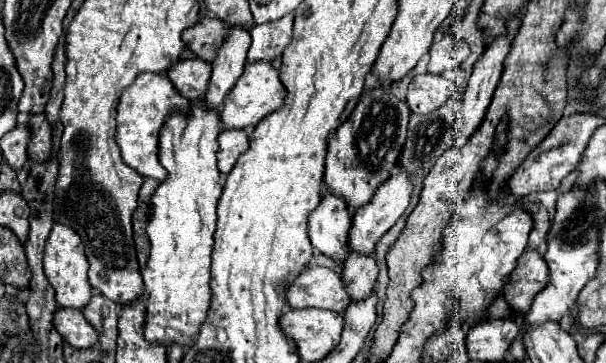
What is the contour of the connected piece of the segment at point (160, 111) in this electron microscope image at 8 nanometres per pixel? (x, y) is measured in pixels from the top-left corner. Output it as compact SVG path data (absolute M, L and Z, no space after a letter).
M143 73L137 77L133 85L129 85L119 101L117 107L117 145L121 147L121 157L129 167L133 167L143 177L153 177L159 181L165 181L165 167L161 167L157 159L159 151L159 131L165 125L165 119L173 113L187 113L191 101L185 99L173 83L169 83L169 77L157 75L157 73Z

